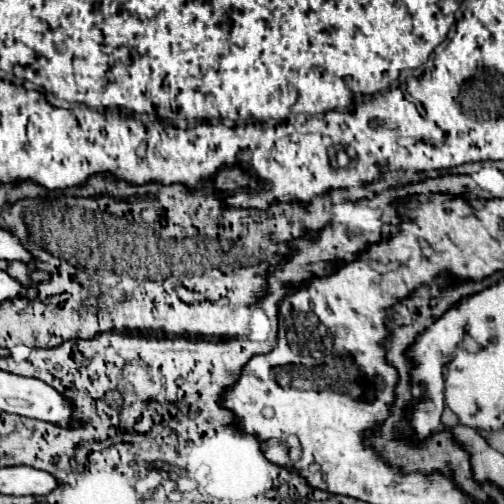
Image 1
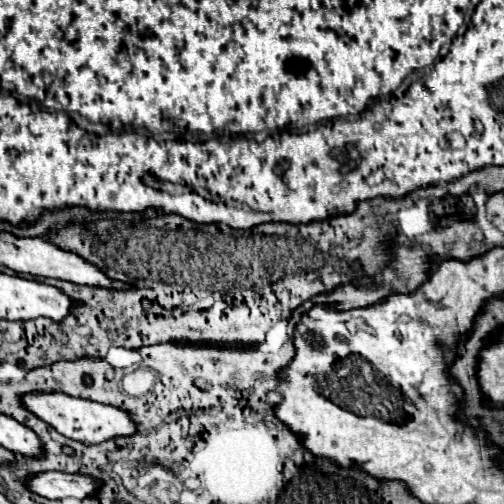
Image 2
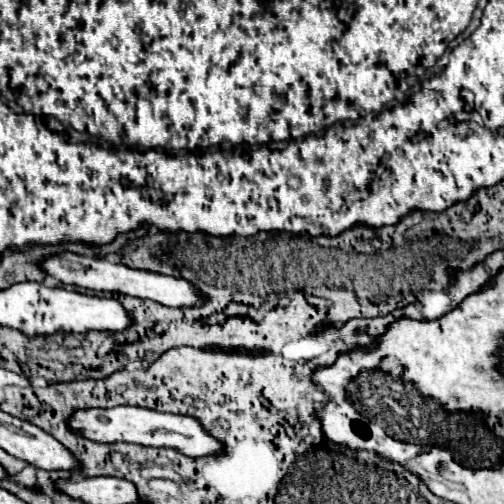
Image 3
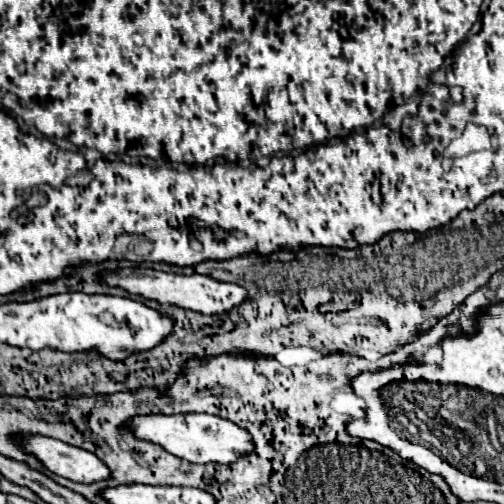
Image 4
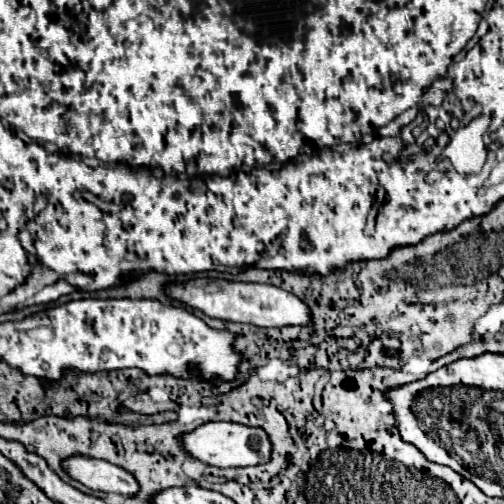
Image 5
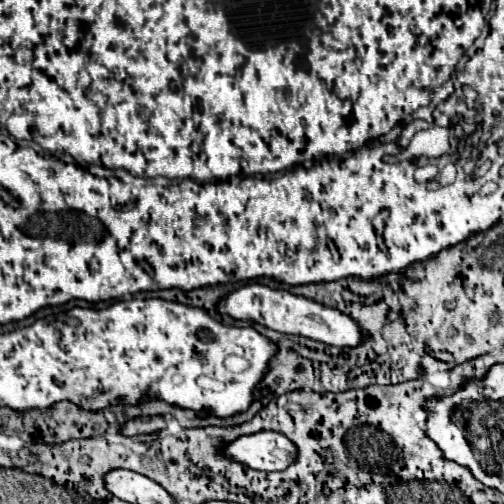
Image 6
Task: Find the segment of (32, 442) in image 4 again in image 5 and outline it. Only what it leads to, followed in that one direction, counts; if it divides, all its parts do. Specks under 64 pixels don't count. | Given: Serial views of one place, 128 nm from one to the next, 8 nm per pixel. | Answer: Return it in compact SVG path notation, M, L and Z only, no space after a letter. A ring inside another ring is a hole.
M72 456L64 460L68 474L88 486L90 490L116 492L120 496L136 496L140 490L138 480L120 466L114 466L106 460L96 460L88 456Z

